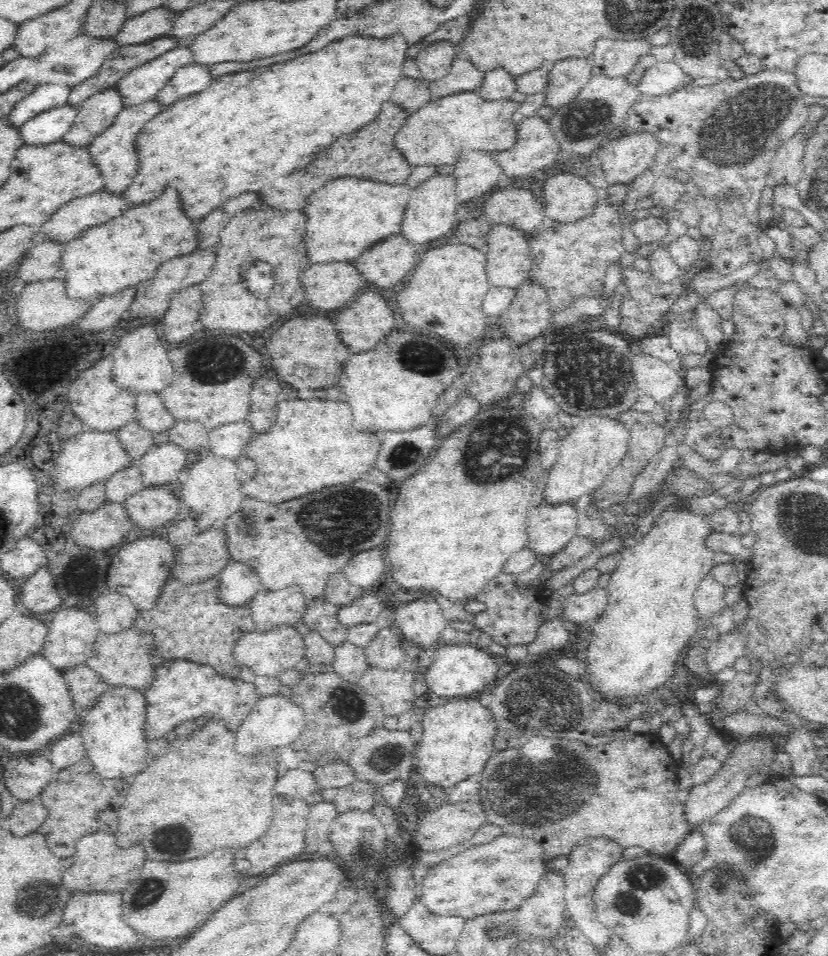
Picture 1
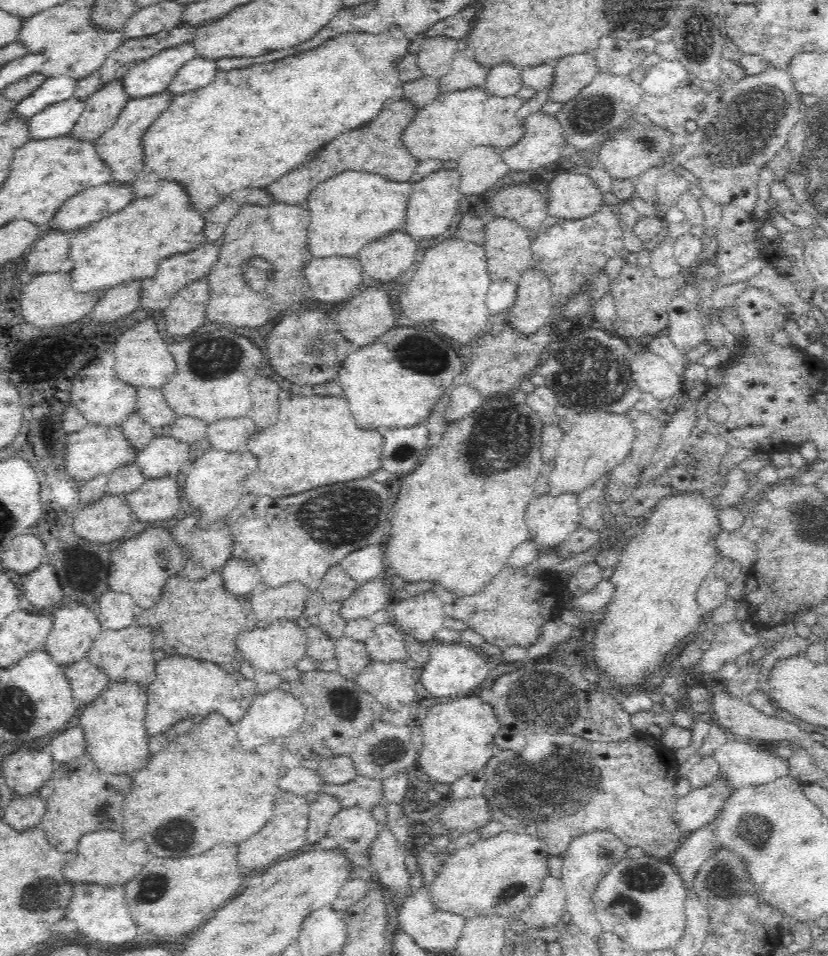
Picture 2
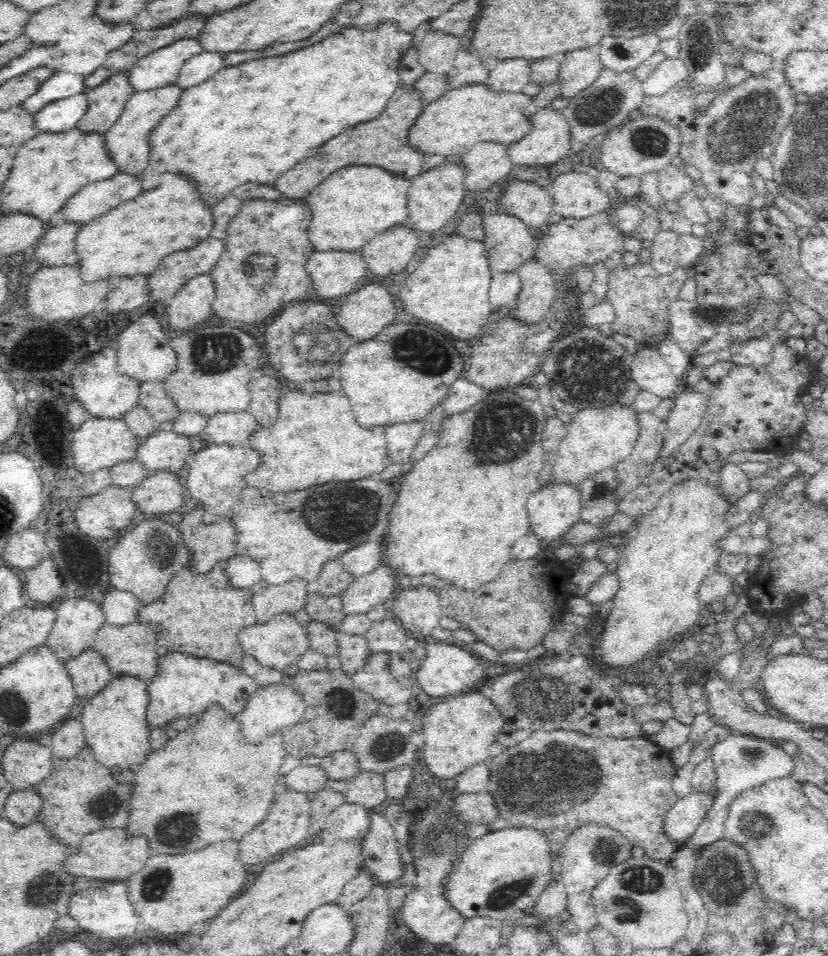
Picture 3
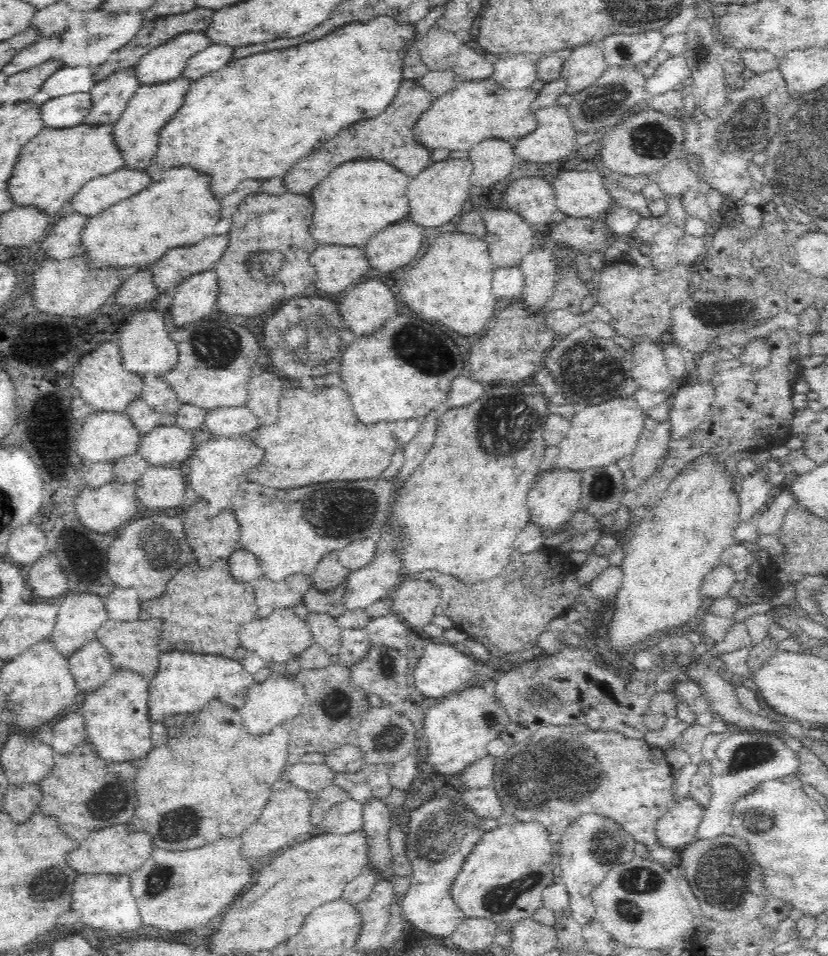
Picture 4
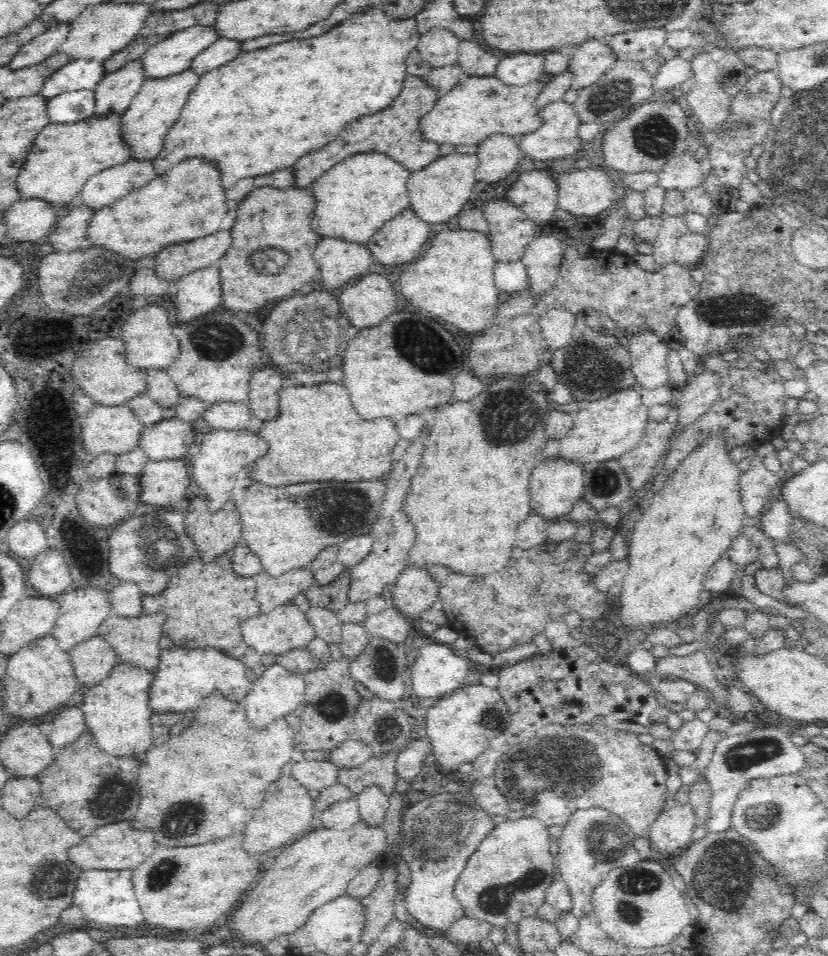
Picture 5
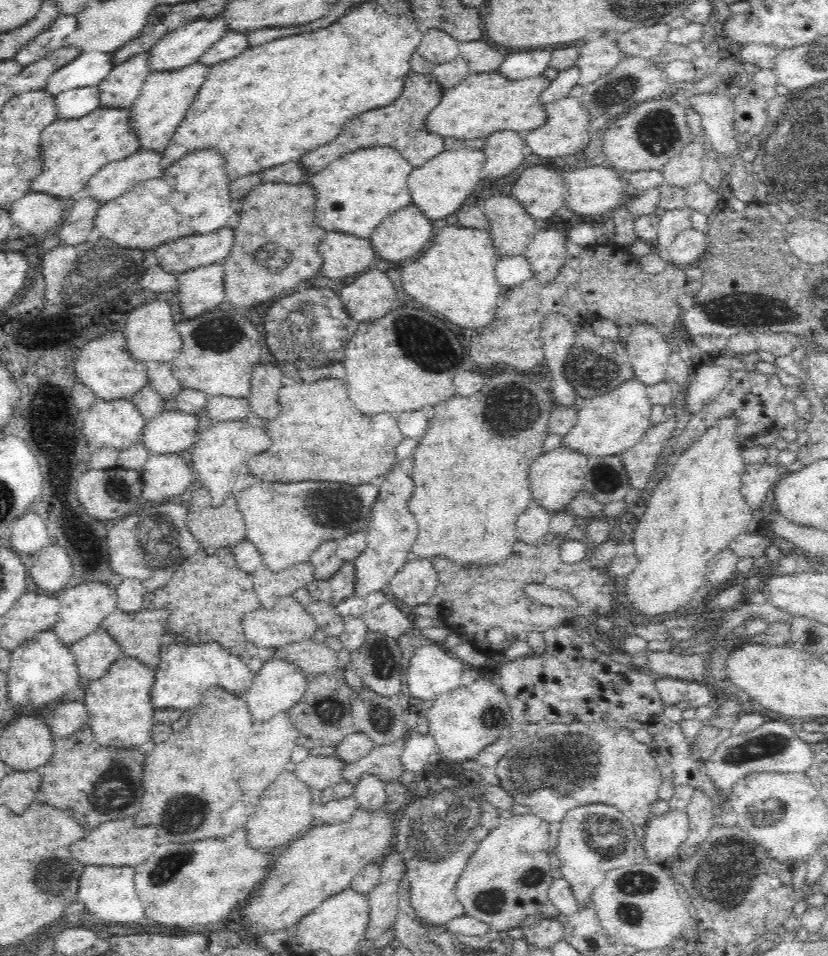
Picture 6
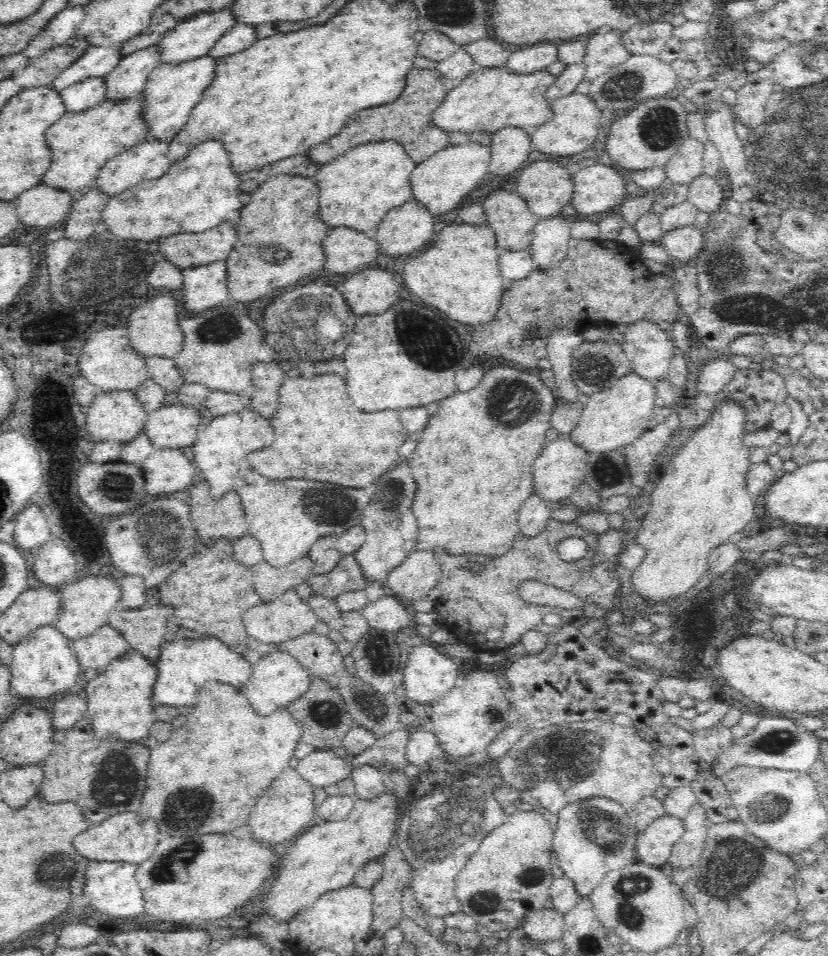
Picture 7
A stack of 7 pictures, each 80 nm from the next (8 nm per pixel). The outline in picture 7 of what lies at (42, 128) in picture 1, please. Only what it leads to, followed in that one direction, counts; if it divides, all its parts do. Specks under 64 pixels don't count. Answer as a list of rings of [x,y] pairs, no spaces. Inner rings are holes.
[[[88,78],[60,92],[61,102],[67,112],[86,112],[105,100],[106,87],[103,78]]]

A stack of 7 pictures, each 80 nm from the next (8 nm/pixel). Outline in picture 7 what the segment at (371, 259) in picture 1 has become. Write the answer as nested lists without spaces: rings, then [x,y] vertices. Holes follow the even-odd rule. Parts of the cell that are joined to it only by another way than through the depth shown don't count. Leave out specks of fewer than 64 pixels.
[[[412,198],[410,202],[388,211],[372,237],[384,256],[413,256],[434,239],[434,220],[437,219]]]

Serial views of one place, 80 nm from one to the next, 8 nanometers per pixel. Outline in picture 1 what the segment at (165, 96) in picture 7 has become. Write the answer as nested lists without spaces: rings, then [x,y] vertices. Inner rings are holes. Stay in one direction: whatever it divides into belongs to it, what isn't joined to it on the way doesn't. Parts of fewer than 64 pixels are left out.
[[[150,100],[140,106],[124,107],[113,120],[110,128],[104,129],[96,138],[88,144],[87,149],[91,163],[96,167],[103,182],[103,190],[121,196],[128,188],[137,173],[137,160],[135,151],[135,140],[137,134],[144,128],[144,125],[154,118],[163,108],[155,101]]]

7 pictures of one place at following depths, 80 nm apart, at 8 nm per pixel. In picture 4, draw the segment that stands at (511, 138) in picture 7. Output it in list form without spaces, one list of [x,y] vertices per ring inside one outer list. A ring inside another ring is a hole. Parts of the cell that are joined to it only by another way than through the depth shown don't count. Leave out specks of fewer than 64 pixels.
[[[486,139],[470,149],[468,159],[473,169],[469,176],[472,189],[489,188],[512,172],[517,164],[513,153],[513,142],[500,139]]]

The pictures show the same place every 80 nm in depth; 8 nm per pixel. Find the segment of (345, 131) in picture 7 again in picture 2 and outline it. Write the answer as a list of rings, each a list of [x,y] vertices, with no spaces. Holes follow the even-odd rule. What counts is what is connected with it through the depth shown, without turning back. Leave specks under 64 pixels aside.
[[[401,96],[388,99],[378,118],[372,120],[370,124],[364,124],[362,128],[340,134],[336,140],[326,144],[312,162],[306,162],[304,166],[294,168],[292,172],[282,176],[268,188],[265,187],[266,192],[270,194],[274,203],[286,202],[292,206],[307,206],[308,195],[320,183],[342,172],[371,172],[392,182],[408,181],[415,173],[418,162],[403,148],[400,137],[403,130],[412,122],[416,111],[415,106],[408,104],[407,100],[402,100]]]

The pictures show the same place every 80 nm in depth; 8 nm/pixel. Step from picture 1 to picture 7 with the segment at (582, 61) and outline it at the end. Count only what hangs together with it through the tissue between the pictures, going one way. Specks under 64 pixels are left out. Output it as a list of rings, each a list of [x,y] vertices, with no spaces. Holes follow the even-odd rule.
[[[613,31],[586,37],[583,58],[586,70],[583,80],[592,82],[615,66],[626,62],[631,54],[624,48],[621,40],[621,36]]]

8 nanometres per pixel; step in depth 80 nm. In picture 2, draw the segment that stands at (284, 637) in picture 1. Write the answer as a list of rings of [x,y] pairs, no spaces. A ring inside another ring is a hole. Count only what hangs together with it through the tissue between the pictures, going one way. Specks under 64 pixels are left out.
[[[280,618],[268,628],[256,628],[250,632],[242,632],[238,642],[238,654],[252,664],[255,671],[273,672],[274,674],[294,668],[307,655],[307,636],[305,631],[295,622]]]

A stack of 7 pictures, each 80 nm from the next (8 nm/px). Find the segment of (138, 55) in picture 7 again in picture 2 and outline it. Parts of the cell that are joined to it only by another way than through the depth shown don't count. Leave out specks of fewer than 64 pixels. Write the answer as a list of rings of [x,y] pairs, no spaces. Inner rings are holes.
[[[112,80],[83,102],[82,114],[68,135],[82,142],[95,141],[112,128],[128,100],[121,81]]]

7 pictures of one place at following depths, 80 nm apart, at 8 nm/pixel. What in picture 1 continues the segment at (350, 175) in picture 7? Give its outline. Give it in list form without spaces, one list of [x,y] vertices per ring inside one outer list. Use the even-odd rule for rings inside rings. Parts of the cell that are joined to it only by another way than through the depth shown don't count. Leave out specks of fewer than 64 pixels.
[[[346,176],[336,178],[316,189],[303,208],[306,214],[306,250],[310,264],[316,262],[355,261],[364,250],[401,232],[403,216],[413,190],[406,184],[386,184]]]

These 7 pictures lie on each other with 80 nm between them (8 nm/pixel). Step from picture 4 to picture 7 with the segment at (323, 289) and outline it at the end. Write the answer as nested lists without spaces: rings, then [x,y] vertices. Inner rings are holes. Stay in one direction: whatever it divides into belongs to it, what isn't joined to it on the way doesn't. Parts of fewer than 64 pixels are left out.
[[[336,228],[328,231],[322,241],[325,256],[323,268],[330,274],[354,274],[376,260],[379,248],[372,233]]]

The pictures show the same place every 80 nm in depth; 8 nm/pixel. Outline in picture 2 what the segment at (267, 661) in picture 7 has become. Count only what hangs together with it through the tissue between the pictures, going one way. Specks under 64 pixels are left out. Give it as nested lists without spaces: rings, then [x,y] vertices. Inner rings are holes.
[[[286,686],[279,687],[268,694],[258,694],[254,704],[248,710],[248,716],[244,716],[238,724],[238,746],[244,752],[250,752],[262,744],[290,738],[292,734],[296,734],[296,730],[300,730],[306,712],[307,708],[291,695]]]

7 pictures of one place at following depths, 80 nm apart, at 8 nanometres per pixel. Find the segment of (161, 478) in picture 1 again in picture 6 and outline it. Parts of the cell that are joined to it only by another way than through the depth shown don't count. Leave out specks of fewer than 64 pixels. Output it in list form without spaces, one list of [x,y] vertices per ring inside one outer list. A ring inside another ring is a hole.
[[[163,410],[146,423],[141,440],[151,456],[179,455],[191,450],[198,433],[198,417],[177,410]]]

